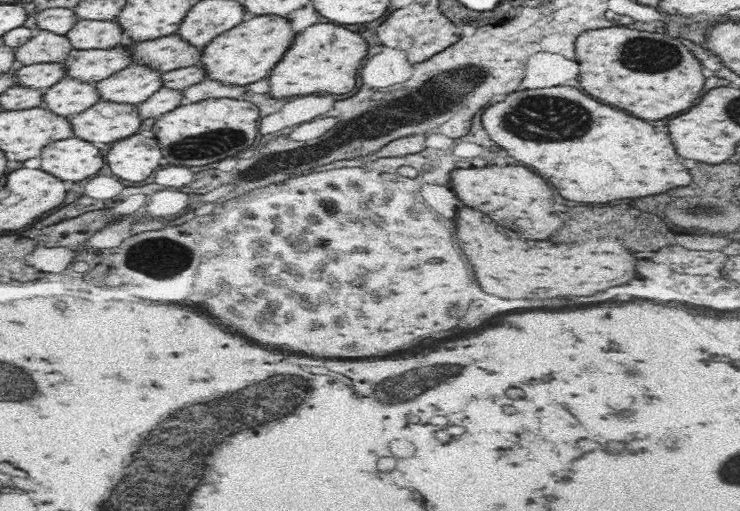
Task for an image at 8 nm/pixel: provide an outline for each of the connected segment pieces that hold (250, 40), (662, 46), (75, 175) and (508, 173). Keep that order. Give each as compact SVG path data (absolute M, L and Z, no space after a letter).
M286 15L248 16L238 26L213 38L203 47L198 65L205 67L205 76L210 80L244 87L267 78L292 46L297 34L292 30Z
M622 24L582 32L574 43L582 88L642 120L662 120L692 108L704 86L702 66L692 52L676 44L676 38L664 40L660 34L663 32L640 31Z
M58 139L42 149L41 169L49 171L64 182L80 182L96 175L105 157L88 139Z
M486 166L486 168L458 168L452 172L450 176L450 184L452 190L456 192L456 196L462 200L464 206L472 206L476 210L488 215L491 212L500 210L502 202L510 204L510 208L518 206L524 196L540 196L540 198L552 198L552 186L548 186L538 174L530 172L524 166Z

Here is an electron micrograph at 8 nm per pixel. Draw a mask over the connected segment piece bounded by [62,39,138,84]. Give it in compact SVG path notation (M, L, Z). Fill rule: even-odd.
M127 39L127 45L92 49L72 49L65 60L65 76L70 79L78 79L86 83L98 83L112 77L118 71L124 70L134 62L132 46L136 46L136 39Z

